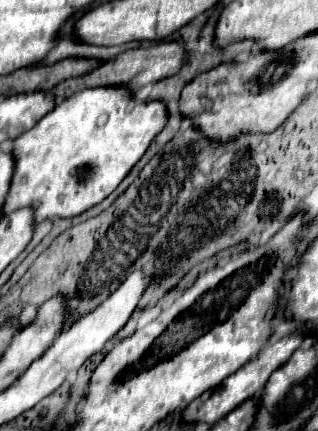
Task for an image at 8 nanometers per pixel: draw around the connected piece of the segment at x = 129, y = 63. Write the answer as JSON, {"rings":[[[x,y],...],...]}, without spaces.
{"rings":[[[160,42],[160,44],[150,44],[150,46],[140,46],[128,52],[118,54],[116,58],[100,64],[96,70],[78,76],[78,78],[70,78],[64,80],[62,84],[54,86],[50,90],[50,94],[56,98],[56,104],[60,104],[62,100],[66,100],[66,96],[72,96],[84,88],[100,88],[100,86],[122,86],[128,92],[136,92],[142,86],[150,84],[150,82],[158,82],[162,78],[168,78],[172,74],[176,74],[184,64],[184,46],[180,42]]]}

